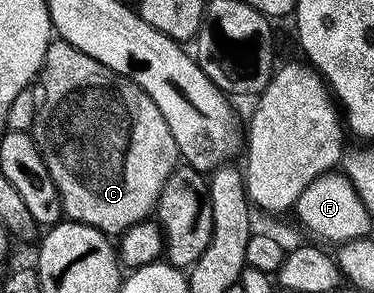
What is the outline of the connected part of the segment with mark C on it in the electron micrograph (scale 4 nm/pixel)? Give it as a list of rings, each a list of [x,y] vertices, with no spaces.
[[[59,37],[48,45],[46,56],[42,62],[42,69],[36,76],[36,87],[40,92],[40,102],[37,104],[34,113],[34,125],[32,128],[34,144],[37,145],[39,153],[42,154],[44,165],[56,185],[58,200],[62,202],[63,216],[72,223],[92,225],[111,237],[121,236],[123,231],[127,231],[128,228],[136,225],[140,220],[151,218],[161,190],[164,189],[165,182],[168,181],[169,175],[180,163],[178,146],[172,137],[172,129],[168,129],[168,121],[164,121],[160,109],[156,109],[156,101],[152,101],[152,97],[148,97],[148,93],[144,93],[144,89],[140,89],[140,85],[136,85],[133,79],[124,77],[120,73],[100,65],[100,61],[80,53],[80,49],[68,45]]]

